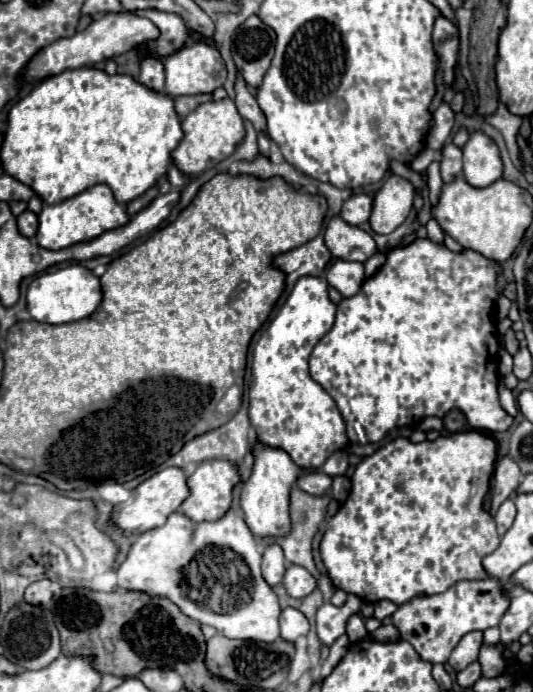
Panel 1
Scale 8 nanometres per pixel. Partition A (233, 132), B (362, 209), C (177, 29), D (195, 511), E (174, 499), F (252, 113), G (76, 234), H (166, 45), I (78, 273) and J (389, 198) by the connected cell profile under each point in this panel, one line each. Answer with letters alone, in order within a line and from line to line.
A
B
C H
D
E
F
G
I
J

